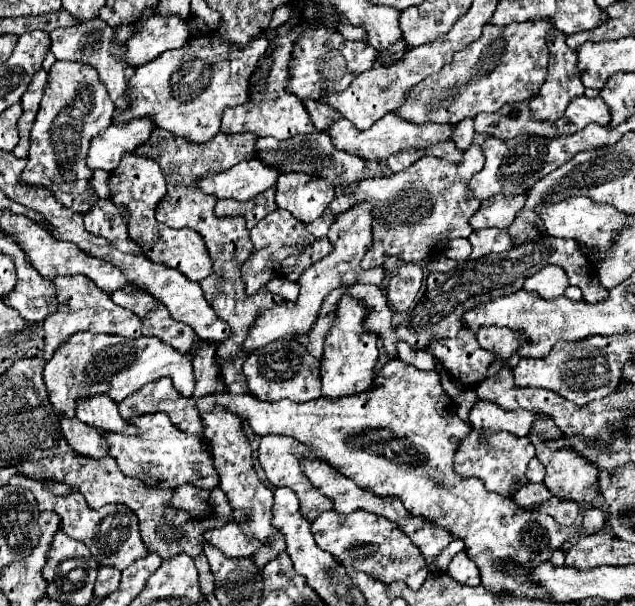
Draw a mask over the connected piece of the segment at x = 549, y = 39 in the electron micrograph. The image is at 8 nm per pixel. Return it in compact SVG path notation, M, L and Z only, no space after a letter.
M550 29L548 35L546 35L546 43L548 43L548 49L550 49L548 75L546 75L544 85L536 93L536 97L530 99L530 109L532 109L536 119L556 121L564 115L564 109L568 107L570 99L584 95L586 87L582 85L580 75L578 75L578 53L566 45L566 35L562 35L562 31L558 31L558 29Z

